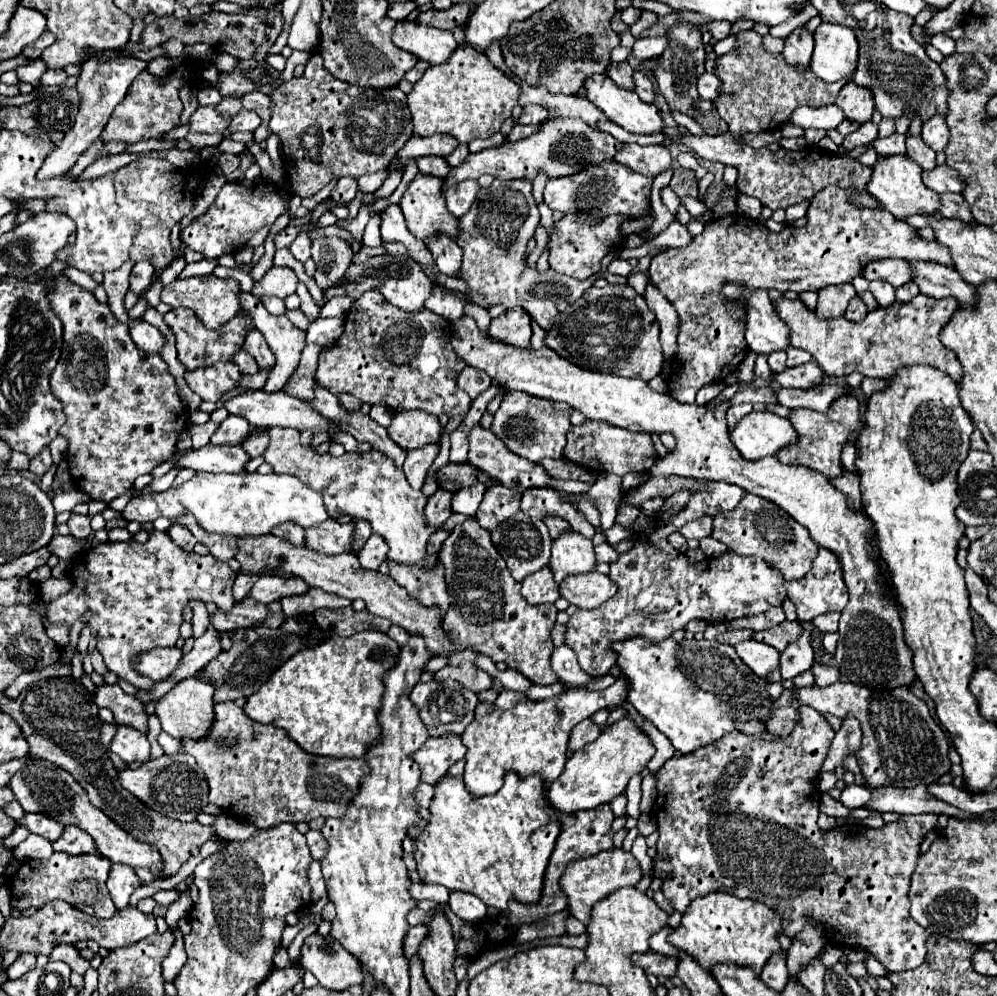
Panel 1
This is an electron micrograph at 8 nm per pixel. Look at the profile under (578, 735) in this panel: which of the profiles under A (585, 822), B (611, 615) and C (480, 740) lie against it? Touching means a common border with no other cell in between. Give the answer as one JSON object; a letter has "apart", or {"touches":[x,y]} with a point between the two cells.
{"A":"apart","B":"apart","C":{"touches":[573,727]}}

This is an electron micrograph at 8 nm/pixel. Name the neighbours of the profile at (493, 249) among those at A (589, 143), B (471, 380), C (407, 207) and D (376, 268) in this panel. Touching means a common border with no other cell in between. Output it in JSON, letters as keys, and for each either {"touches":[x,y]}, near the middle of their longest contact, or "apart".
{"A":{"touches":[513,179]},"B":"apart","C":{"touches":[459,227]},"D":{"touches":[427,299]}}

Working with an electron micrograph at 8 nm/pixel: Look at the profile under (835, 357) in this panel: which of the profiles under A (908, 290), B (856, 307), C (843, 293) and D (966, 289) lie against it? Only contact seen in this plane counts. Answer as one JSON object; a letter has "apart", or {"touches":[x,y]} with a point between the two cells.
{"A":{"touches":[909,300]},"B":{"touches":[856,320]},"C":{"touches":[826,318]},"D":{"touches":[942,297]}}

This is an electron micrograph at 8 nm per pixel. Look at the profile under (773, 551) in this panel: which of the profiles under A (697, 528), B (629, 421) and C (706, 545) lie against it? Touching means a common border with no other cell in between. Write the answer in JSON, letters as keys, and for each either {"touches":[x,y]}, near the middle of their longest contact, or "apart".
{"A":{"touches":[711,526]},"B":{"touches":[787,513]},"C":{"touches":[720,541]}}

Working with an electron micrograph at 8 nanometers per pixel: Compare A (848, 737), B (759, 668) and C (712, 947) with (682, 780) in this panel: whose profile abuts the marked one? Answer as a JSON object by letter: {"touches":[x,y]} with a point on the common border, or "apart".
{"A":{"touches":[828,750]},"B":"apart","C":{"touches":[740,898]}}

